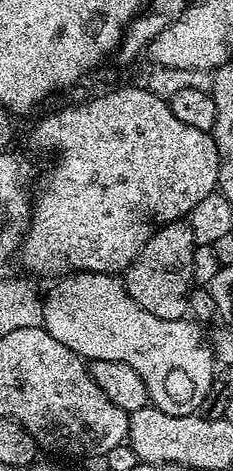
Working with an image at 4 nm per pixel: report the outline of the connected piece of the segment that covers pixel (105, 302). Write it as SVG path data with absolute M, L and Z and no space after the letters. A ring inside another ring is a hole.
M76 271L74 273L64 274L56 283L59 284L51 292L46 292L43 295L42 327L49 333L49 337L55 338L56 341L61 341L61 345L65 345L65 349L73 349L73 353L77 353L80 357L86 356L88 360L125 361L125 365L133 365L133 369L137 369L137 373L141 375L141 381L145 381L145 389L147 390L150 406L161 409L161 413L169 413L170 415L194 415L202 408L203 402L205 401L205 393L209 393L209 385L215 379L217 359L213 354L212 348L209 346L208 340L207 343L203 340L202 329L197 324L190 323L190 318L162 319L161 317L153 317L153 313L141 309L141 305L137 305L137 301L133 301L133 297L127 292L126 282L115 275L93 273L91 271Z

